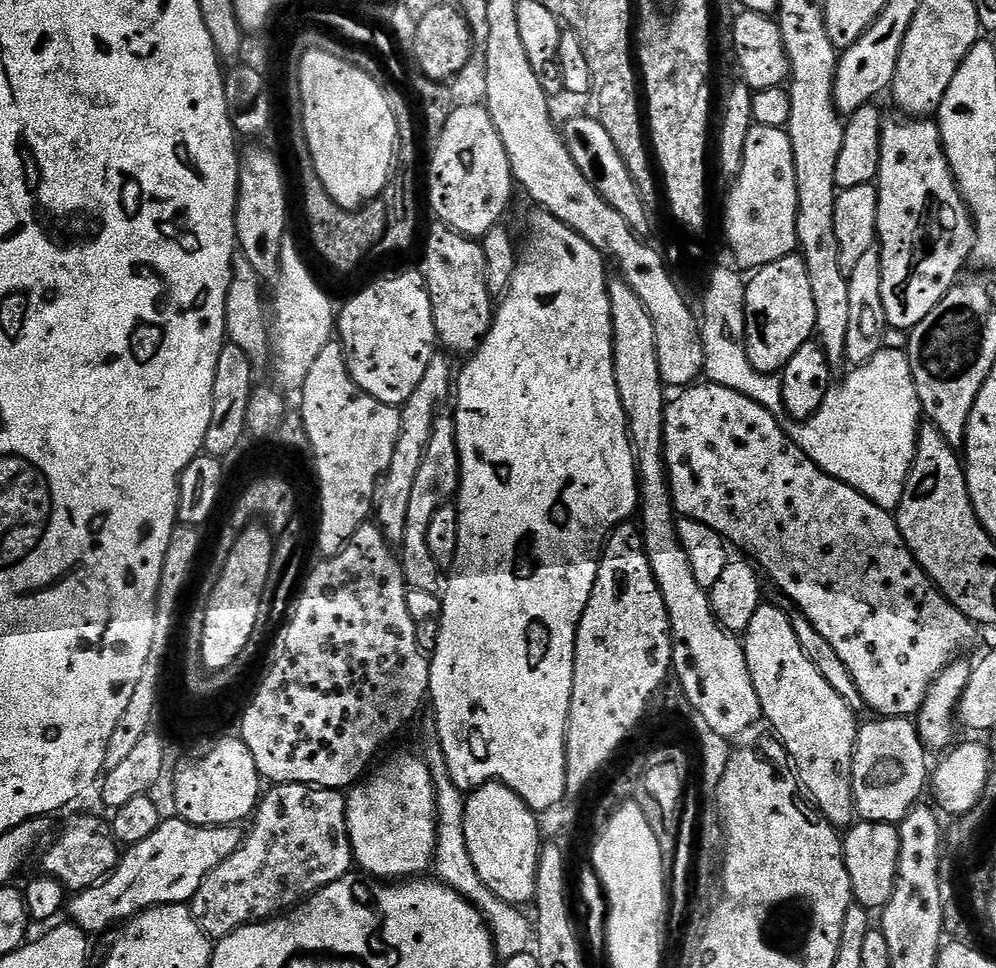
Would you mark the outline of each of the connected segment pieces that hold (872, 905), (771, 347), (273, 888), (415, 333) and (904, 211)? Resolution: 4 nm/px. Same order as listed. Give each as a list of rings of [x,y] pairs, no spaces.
[[[869,820],[856,822],[843,833],[842,843],[853,901],[861,908],[883,910],[894,894],[899,874],[899,827],[895,824],[875,824]]]
[[[793,254],[755,269],[751,276],[744,289],[744,322],[748,357],[759,372],[776,374],[785,368],[790,358],[794,358],[794,354],[798,354],[800,347],[813,339],[816,331],[814,290],[810,288],[810,274],[803,256]]]
[[[278,784],[269,789],[260,797],[251,821],[252,829],[246,832],[240,848],[234,850],[226,862],[214,866],[214,870],[206,874],[190,902],[192,917],[213,941],[229,936],[244,924],[271,920],[353,871],[352,843],[348,837],[348,802],[343,791],[310,784]]]
[[[423,271],[400,272],[389,280],[376,280],[369,288],[352,296],[338,312],[338,336],[344,345],[344,355],[348,361],[348,373],[366,394],[378,398],[378,402],[393,406],[403,406],[414,386],[422,382],[426,366],[430,366],[433,356],[438,352],[438,337],[434,326],[434,314],[428,287],[424,284]]]
[[[903,114],[885,119],[880,143],[880,175],[878,177],[878,226],[876,227],[880,261],[882,262],[882,306],[886,310],[889,329],[911,330],[942,302],[948,291],[961,279],[964,263],[969,263],[976,241],[973,214],[953,172],[944,149],[940,126],[932,118],[913,118]]]

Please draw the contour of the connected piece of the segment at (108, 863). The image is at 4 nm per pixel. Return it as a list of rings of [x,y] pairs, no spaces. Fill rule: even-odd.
[[[88,816],[80,820],[65,836],[60,836],[48,849],[45,847],[44,868],[47,875],[63,884],[69,893],[85,892],[108,879],[108,875],[116,869],[122,855],[121,845],[116,843],[115,836],[107,819],[99,820],[96,816]]]

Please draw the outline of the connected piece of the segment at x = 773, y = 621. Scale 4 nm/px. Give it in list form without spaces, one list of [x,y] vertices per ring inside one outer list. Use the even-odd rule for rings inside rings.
[[[760,603],[758,610],[754,610],[754,618],[750,618],[748,629],[742,634],[742,643],[763,719],[768,719],[769,726],[776,731],[775,739],[784,745],[803,791],[805,788],[812,795],[817,808],[815,811],[833,828],[847,829],[856,816],[856,803],[852,797],[852,755],[856,749],[857,713],[852,712],[850,706],[838,698],[838,690],[834,690],[834,686],[830,686],[830,682],[826,682],[826,678],[814,670],[814,662],[806,658],[798,642],[798,634],[794,634],[789,613],[784,613],[776,605]]]

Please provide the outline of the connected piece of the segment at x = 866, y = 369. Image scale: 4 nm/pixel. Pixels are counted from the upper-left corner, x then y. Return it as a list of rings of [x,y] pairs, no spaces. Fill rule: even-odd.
[[[885,346],[868,364],[853,367],[851,371],[841,382],[840,389],[838,384],[835,390],[829,391],[822,407],[809,420],[797,423],[790,435],[826,475],[858,490],[879,508],[895,510],[900,507],[904,487],[908,485],[908,474],[916,463],[916,435],[922,423],[922,409],[910,358],[903,347]]]

